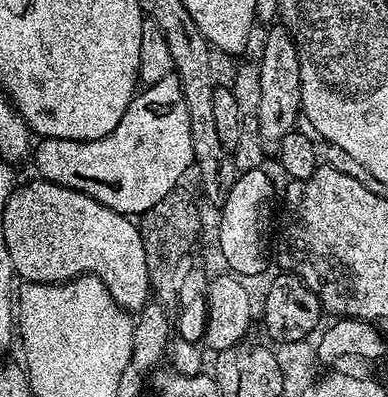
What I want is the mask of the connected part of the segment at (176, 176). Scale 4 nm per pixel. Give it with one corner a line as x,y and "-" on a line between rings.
173,73
164,81
143,86
110,135
92,141
43,138
39,143
33,148
32,160
41,178
76,189
100,205
131,217
140,217
179,186
182,174
194,163
188,105

